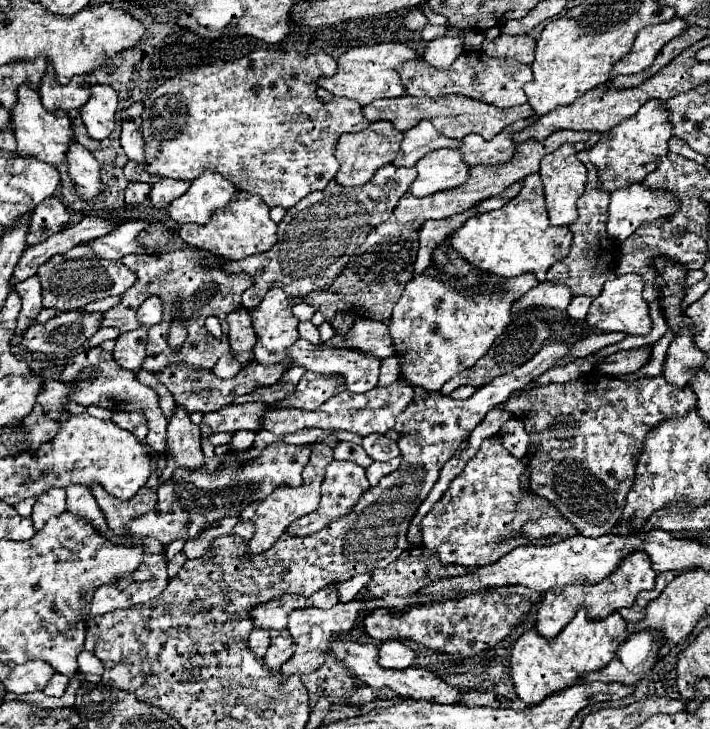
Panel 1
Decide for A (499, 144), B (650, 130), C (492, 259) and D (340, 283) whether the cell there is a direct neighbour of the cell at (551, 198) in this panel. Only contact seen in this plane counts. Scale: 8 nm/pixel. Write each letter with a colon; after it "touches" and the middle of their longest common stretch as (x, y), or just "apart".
A: apart
B: touches (578, 158)
C: touches (546, 206)
D: touches (553, 151)

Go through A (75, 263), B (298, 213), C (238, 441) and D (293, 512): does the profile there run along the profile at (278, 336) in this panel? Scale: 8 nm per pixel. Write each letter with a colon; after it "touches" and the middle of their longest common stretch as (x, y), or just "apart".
A: apart
B: touches (269, 290)
C: apart
D: apart

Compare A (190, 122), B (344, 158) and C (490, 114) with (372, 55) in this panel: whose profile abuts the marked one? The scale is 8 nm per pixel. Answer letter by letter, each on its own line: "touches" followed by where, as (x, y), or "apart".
A: touches (350, 98)
B: apart
C: touches (383, 97)

